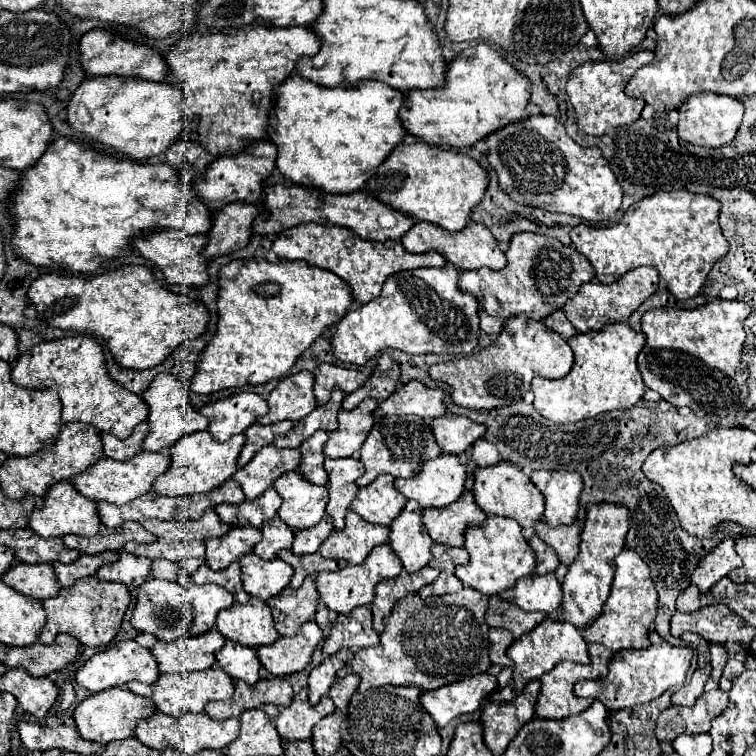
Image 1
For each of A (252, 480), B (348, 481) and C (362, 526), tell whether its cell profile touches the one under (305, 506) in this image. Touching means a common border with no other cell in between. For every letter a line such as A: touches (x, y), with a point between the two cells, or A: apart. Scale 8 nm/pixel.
A: touches (283, 474)
B: touches (328, 499)
C: apart

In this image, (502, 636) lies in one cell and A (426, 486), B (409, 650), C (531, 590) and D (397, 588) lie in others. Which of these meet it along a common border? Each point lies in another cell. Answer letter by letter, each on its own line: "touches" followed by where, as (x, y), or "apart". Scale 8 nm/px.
A: apart
B: touches (489, 647)
C: apart
D: apart

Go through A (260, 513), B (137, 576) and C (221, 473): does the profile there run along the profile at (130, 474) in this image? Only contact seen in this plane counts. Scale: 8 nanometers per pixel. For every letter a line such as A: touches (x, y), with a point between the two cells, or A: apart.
A: apart
B: apart
C: touches (164, 472)

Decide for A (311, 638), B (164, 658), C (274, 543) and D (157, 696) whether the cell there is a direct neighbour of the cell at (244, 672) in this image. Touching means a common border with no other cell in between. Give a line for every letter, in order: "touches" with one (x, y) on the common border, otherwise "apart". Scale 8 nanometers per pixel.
A: touches (259, 660)
B: touches (219, 650)
C: apart
D: touches (225, 672)

